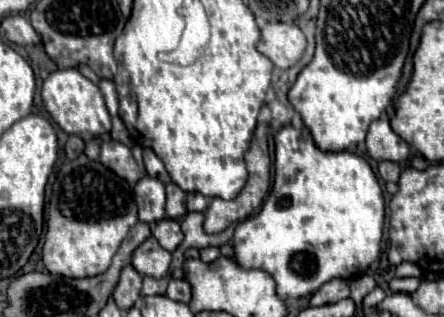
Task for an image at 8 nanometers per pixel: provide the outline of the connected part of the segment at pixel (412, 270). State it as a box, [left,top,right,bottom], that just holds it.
[395,261,421,277]

